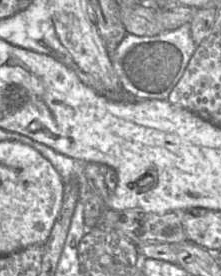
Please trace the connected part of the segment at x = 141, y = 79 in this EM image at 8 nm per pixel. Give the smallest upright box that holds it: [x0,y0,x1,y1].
[112,23,196,100]

